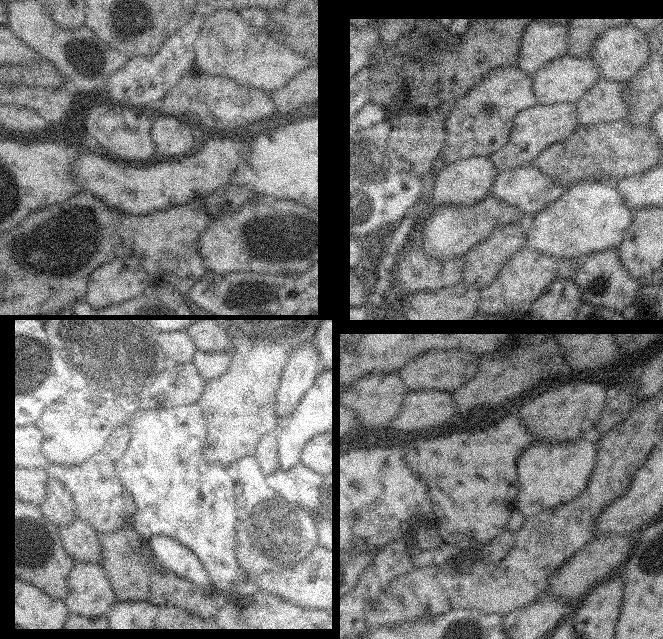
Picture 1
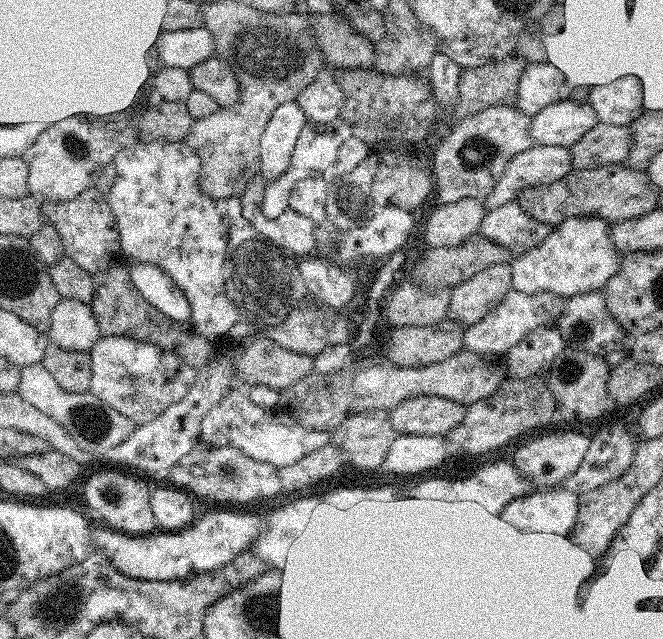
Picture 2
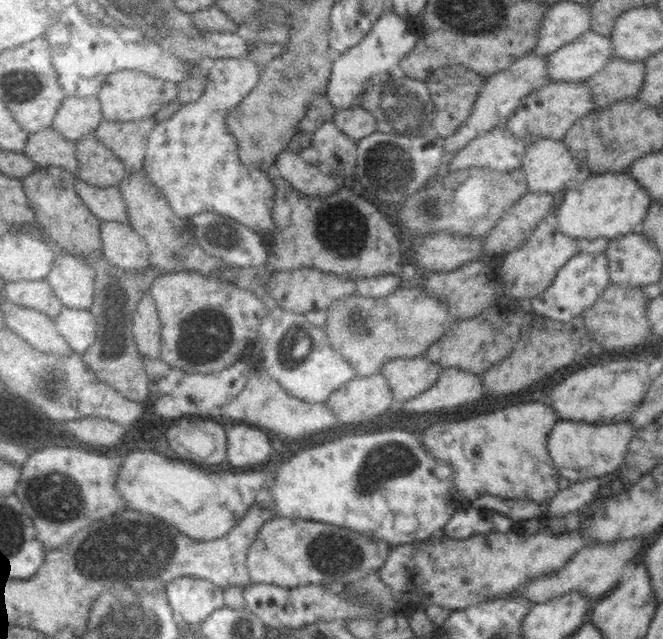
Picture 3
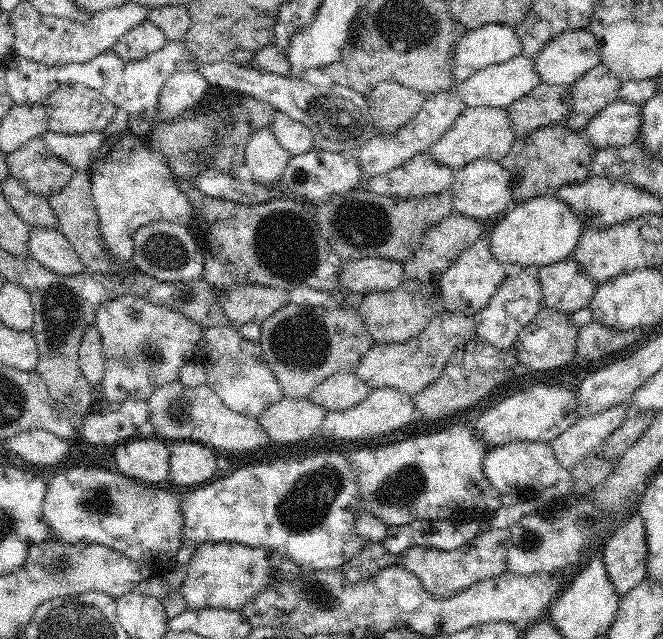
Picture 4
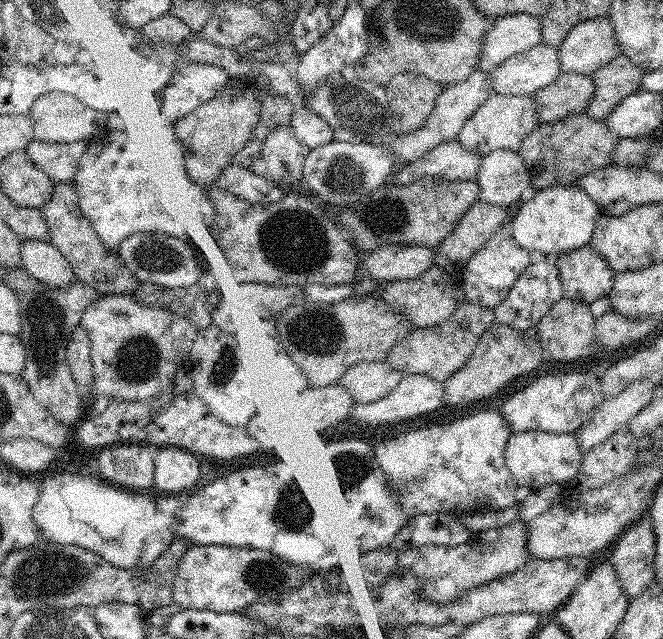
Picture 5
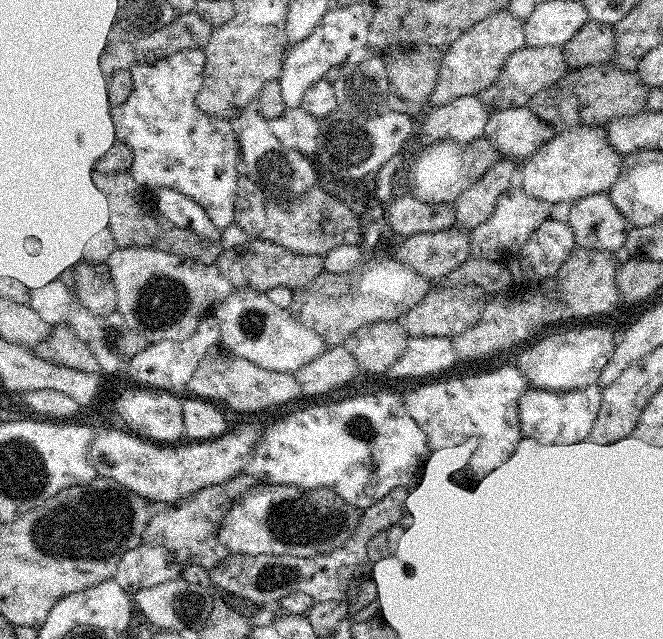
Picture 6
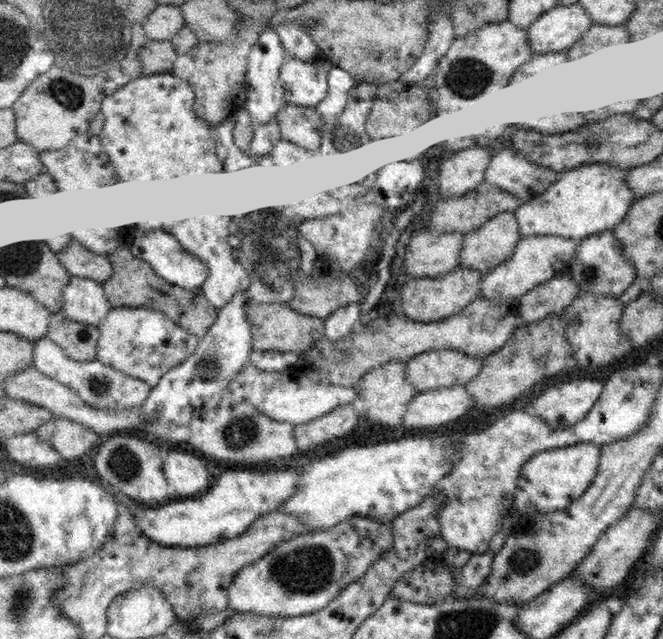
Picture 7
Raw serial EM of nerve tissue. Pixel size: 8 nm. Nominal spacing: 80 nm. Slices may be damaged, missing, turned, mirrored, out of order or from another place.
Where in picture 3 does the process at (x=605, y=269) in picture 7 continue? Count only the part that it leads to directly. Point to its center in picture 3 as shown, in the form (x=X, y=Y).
(x=633, y=260)

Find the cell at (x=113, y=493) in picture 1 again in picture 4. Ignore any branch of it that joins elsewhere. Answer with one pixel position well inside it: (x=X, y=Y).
(x=77, y=151)

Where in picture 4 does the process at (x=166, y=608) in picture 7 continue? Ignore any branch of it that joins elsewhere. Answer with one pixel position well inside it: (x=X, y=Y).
(x=144, y=619)

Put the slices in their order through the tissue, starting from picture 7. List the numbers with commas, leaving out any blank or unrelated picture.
7, 2, 1, 6, 3, 5, 4

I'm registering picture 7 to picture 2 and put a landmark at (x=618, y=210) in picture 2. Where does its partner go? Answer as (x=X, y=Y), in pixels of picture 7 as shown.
(x=620, y=162)

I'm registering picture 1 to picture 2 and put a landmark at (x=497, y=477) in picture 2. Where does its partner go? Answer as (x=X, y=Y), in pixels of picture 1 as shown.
(x=515, y=428)

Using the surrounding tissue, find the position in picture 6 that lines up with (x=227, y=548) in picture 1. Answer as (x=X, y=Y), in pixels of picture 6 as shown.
(x=228, y=196)

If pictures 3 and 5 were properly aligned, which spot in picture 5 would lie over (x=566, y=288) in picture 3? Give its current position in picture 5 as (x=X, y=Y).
(x=525, y=296)

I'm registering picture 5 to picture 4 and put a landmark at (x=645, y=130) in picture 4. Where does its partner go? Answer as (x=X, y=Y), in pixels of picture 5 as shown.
(x=659, y=124)

